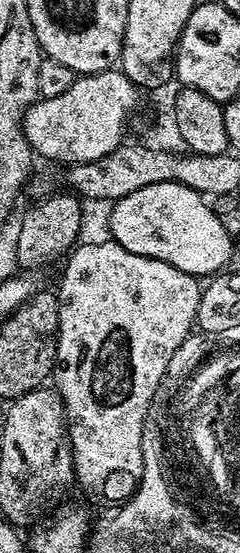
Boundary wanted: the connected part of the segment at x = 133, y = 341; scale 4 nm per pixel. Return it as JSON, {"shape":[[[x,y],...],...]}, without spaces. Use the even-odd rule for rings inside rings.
{"shape":[[[105,238],[101,244],[84,244],[85,242],[77,243],[76,247],[68,253],[66,257],[66,263],[63,265],[64,273],[60,276],[60,288],[58,287],[58,295],[60,298],[60,329],[58,330],[58,346],[56,347],[56,367],[54,369],[54,389],[57,395],[60,396],[65,408],[65,418],[68,425],[68,441],[72,443],[72,470],[74,473],[74,480],[77,485],[79,483],[86,491],[92,496],[101,496],[104,500],[120,500],[116,502],[127,502],[132,499],[132,496],[136,492],[136,488],[140,484],[140,479],[143,478],[143,452],[142,452],[142,422],[148,419],[148,411],[150,410],[150,398],[154,398],[154,390],[158,390],[158,386],[168,376],[168,368],[172,365],[172,359],[174,354],[179,348],[183,348],[188,336],[197,327],[196,315],[198,314],[198,302],[200,301],[200,294],[202,291],[202,284],[199,279],[190,274],[186,274],[182,270],[178,270],[174,266],[170,266],[166,262],[161,260],[155,260],[154,258],[146,258],[142,254],[134,254],[130,250],[126,250],[122,245],[113,242],[111,239]]]}

